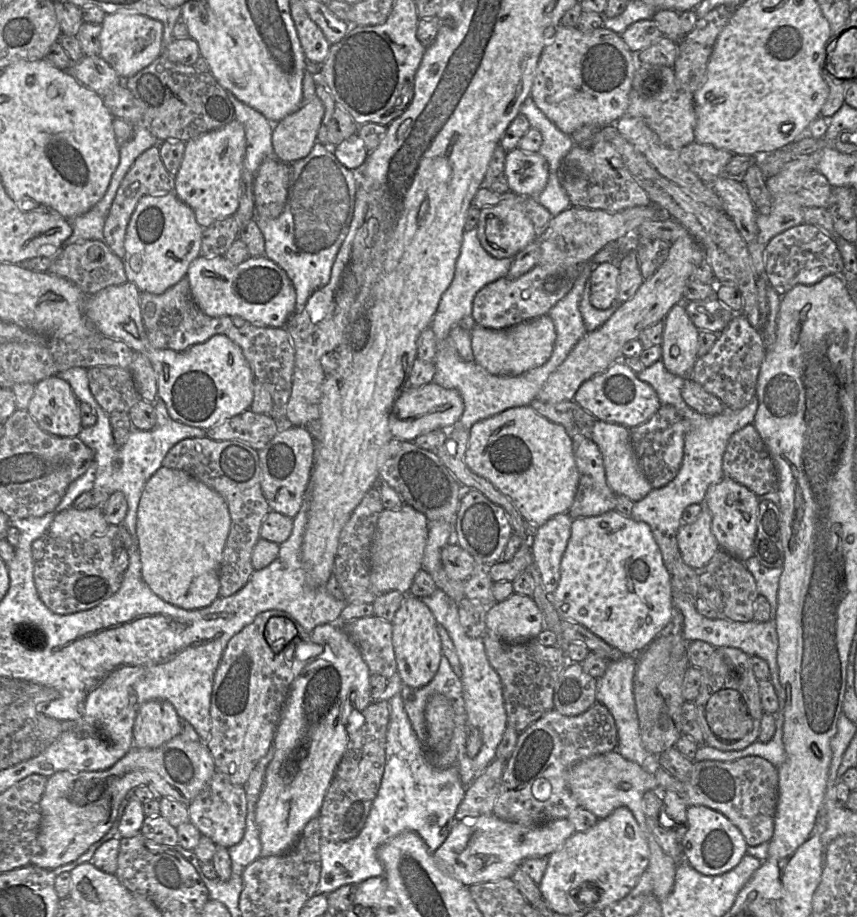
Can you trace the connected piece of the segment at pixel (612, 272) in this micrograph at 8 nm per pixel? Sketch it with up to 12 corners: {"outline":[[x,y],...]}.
{"outline":[[617,262],[593,265],[590,302],[606,310],[618,296]]}

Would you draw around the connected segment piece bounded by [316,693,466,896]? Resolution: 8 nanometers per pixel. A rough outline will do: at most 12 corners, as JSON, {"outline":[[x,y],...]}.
{"outline":[[401,694],[385,769],[355,838],[322,840],[316,894],[384,876],[377,849],[416,832],[434,853],[466,792],[429,763]]}

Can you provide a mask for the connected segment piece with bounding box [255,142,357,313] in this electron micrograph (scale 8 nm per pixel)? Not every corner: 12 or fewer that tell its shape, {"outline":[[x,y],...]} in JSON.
{"outline":[[316,142],[290,165],[285,208],[260,219],[264,255],[296,292],[330,281],[357,175]]}

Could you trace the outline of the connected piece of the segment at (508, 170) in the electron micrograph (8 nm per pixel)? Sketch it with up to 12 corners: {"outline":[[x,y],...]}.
{"outline":[[539,152],[506,154],[510,192],[536,197],[549,167]]}

